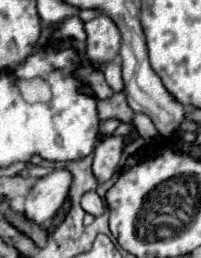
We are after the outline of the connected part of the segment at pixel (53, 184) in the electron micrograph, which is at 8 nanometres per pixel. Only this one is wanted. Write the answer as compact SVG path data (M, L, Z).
M53 170L51 174L39 178L31 192L27 194L23 216L35 224L45 224L61 208L69 186L71 174L67 170Z

